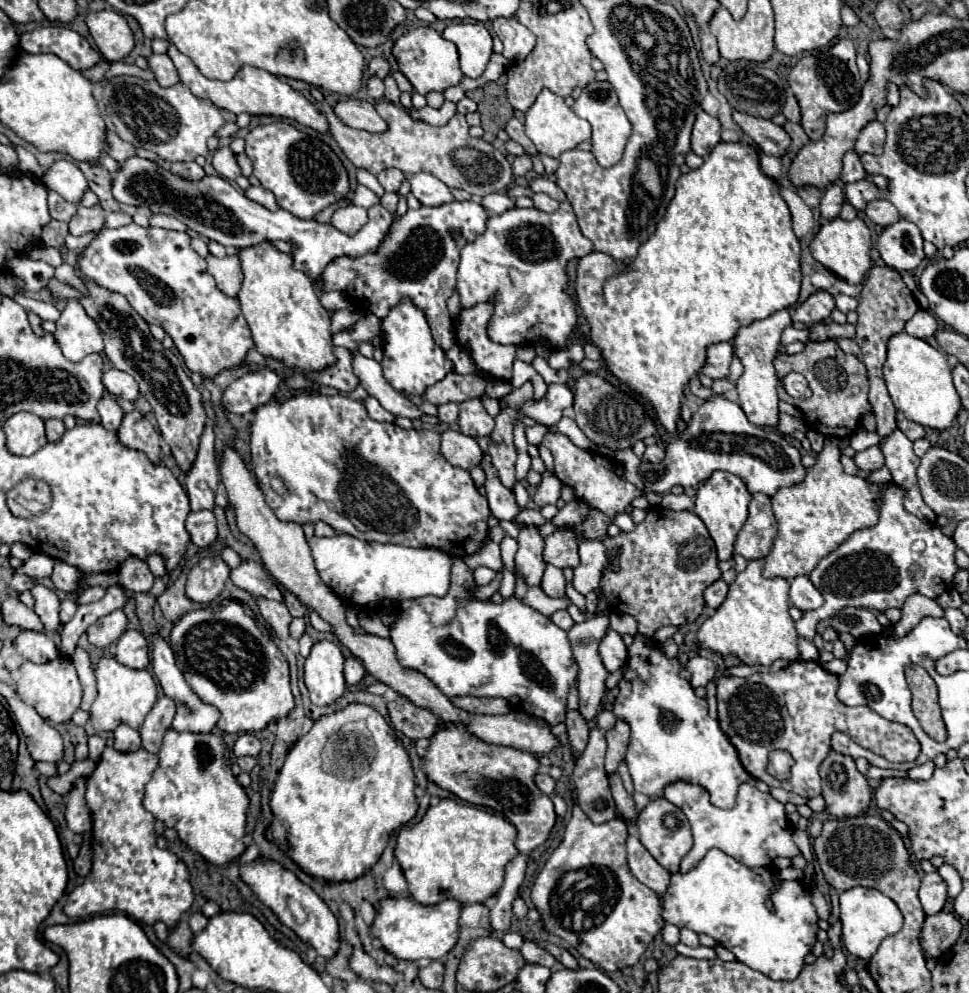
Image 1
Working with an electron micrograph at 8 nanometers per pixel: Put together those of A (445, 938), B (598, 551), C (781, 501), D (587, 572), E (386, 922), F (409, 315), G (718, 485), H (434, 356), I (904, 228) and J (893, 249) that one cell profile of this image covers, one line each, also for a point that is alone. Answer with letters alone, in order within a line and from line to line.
A E
B D
C
F H
G
I J

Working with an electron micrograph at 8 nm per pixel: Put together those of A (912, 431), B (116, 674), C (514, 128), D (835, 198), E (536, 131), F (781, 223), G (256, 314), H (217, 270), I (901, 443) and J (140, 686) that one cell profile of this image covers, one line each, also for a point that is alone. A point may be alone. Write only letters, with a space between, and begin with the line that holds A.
A
B J
C
D
E
F
G
H
I

